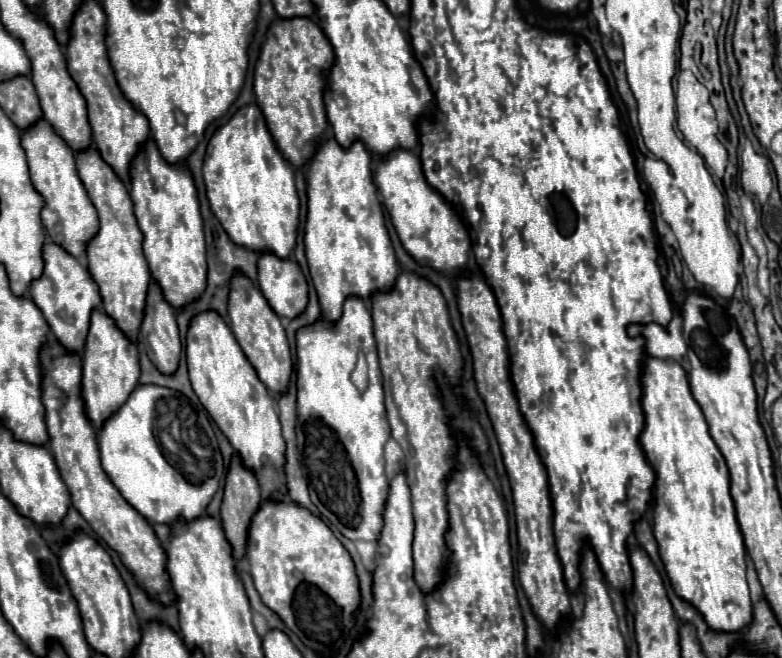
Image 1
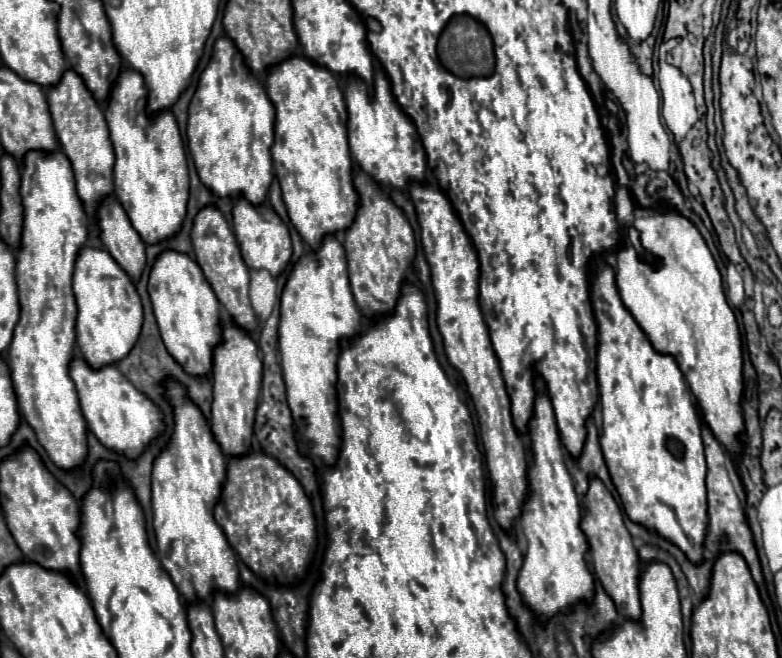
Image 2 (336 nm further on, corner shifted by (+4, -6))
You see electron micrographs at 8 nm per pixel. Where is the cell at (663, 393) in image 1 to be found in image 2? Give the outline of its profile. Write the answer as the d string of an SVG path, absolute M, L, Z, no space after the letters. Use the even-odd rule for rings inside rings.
M597 260L593 264L595 276L591 282L591 298L593 310L599 326L599 350L597 350L597 382L599 382L599 398L603 412L603 436L599 438L603 456L611 474L611 480L621 496L623 508L631 522L645 526L647 530L659 534L667 542L675 544L683 554L693 562L703 562L703 542L709 526L707 512L707 462L701 438L701 418L693 404L693 394L685 384L685 378L671 356L659 354L649 338L643 334L631 312L623 306L619 298L615 272L611 266ZM677 440L683 448L679 454L669 450L669 442Z

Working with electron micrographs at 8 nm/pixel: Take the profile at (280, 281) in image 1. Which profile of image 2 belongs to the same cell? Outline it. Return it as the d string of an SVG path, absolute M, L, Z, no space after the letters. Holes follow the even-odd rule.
M237 200L233 208L233 230L243 254L245 264L251 270L267 270L273 278L277 278L291 260L291 238L283 220L273 212L271 206L251 206L247 200Z

